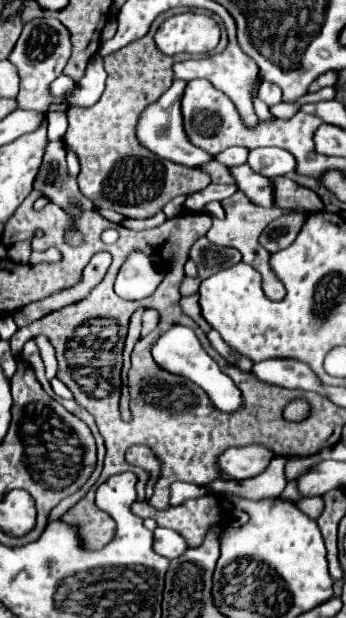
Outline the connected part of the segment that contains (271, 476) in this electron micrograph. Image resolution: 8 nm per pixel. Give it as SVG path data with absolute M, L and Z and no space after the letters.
M274 457L272 463L268 465L268 469L252 479L244 479L244 481L220 481L220 479L216 479L214 483L208 485L208 491L216 493L216 495L226 491L226 493L236 493L236 495L250 497L250 499L276 497L286 487L286 479L284 479L286 461L288 461L286 457Z

